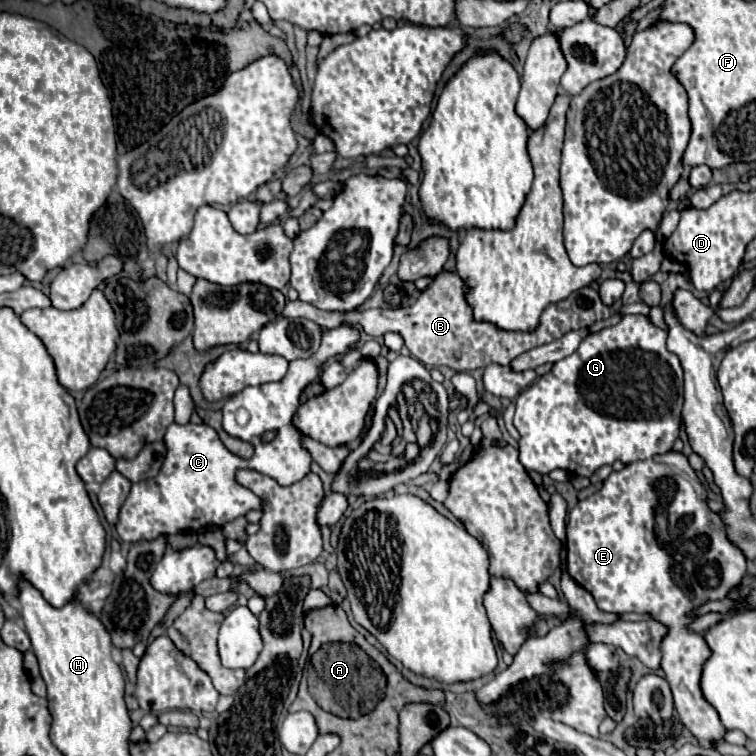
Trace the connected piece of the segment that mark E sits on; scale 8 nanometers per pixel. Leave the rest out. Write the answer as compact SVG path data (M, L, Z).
M668 451L648 461L626 465L622 471L612 471L602 489L590 495L570 511L566 523L566 549L568 549L568 573L586 587L596 605L608 613L648 613L654 621L660 621L668 633L660 643L662 671L674 693L674 705L680 721L696 735L702 747L712 747L712 741L722 741L724 727L718 713L706 699L702 699L700 677L702 663L710 657L710 647L700 633L688 631L694 617L690 613L708 601L720 601L728 597L728 591L742 591L742 579L746 577L746 559L742 551L726 537L726 529L720 515L706 505L706 489L690 467L682 453Z

